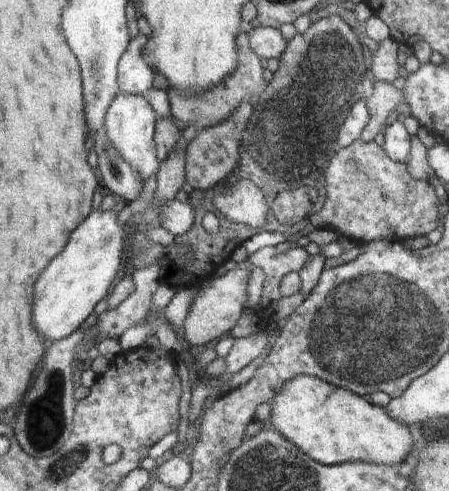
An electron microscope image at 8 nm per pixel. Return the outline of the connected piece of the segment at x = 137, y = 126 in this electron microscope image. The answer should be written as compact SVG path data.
M118 93L105 114L104 130L109 143L118 150L120 158L144 179L154 176L159 168L154 144L156 120L156 112L142 94Z

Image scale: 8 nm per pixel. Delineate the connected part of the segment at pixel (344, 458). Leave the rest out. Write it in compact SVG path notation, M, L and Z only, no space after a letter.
M308 375L294 376L284 382L272 401L270 424L296 448L328 466L374 462L398 467L405 462L414 445L409 426L394 420L382 405Z

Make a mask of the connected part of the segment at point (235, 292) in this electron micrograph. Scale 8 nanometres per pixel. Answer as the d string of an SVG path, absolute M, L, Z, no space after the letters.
M236 264L234 269L227 271L223 276L212 277L198 286L198 294L184 320L184 339L181 342L185 347L202 346L212 340L218 340L226 332L231 332L245 309L244 301L250 275L248 270Z

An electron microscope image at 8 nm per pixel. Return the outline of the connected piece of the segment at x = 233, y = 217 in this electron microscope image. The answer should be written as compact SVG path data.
M239 180L232 188L213 197L216 210L230 222L259 227L266 222L268 204L265 193L250 180Z

